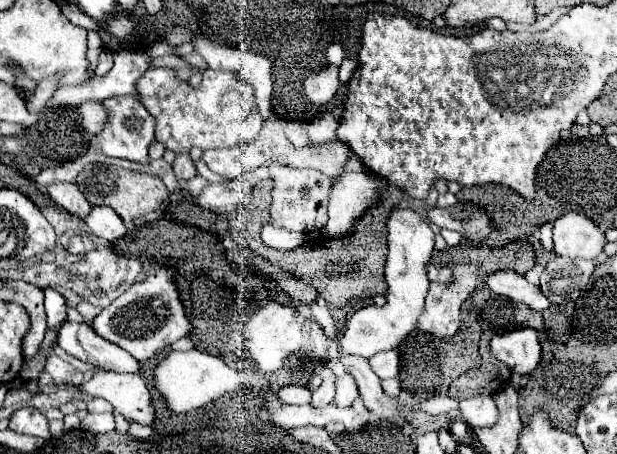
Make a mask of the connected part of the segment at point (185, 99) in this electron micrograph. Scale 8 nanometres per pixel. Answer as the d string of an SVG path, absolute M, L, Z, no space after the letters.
M207 67L203 71L203 83L191 87L187 81L175 77L175 69L147 69L143 79L137 81L137 97L143 101L151 117L155 117L155 141L177 155L189 153L193 147L205 151L253 141L263 123L255 103L253 85L239 79L233 71Z

